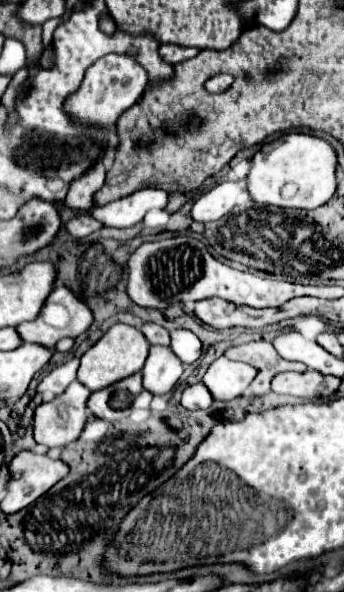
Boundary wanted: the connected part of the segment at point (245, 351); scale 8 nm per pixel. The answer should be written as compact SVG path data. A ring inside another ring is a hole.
M248 342L232 346L224 354L232 360L240 360L258 368L258 376L252 382L252 394L256 396L264 396L270 392L270 380L274 378L274 374L286 370L296 370L296 372L306 370L306 364L302 362L288 362L280 358L280 354L274 350L270 342Z

